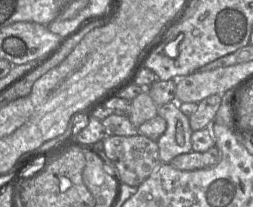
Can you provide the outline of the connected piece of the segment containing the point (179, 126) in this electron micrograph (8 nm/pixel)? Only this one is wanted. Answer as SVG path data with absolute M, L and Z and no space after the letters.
M176 101L157 107L158 115L166 121L166 130L156 141L159 158L162 163L169 163L180 154L192 151L189 118L179 108Z

